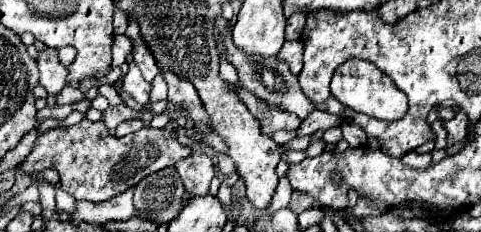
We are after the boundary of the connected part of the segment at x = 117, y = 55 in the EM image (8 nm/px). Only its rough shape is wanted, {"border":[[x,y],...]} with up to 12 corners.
{"border":[[115,36],[112,45],[112,66],[126,62],[132,52],[131,40]]}

